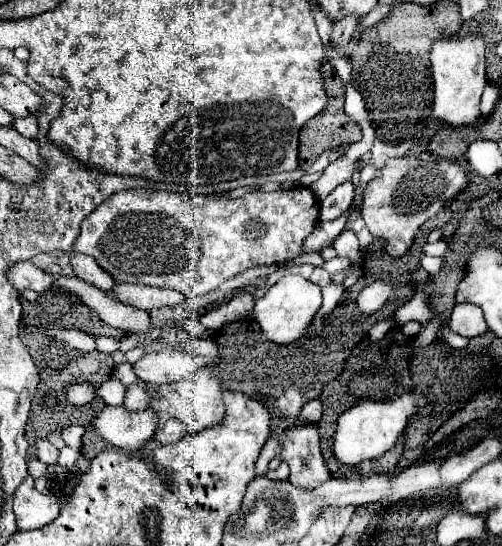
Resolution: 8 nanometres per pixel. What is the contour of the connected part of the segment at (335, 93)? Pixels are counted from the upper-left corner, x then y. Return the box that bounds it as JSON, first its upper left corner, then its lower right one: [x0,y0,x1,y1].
[299,72,361,170]

